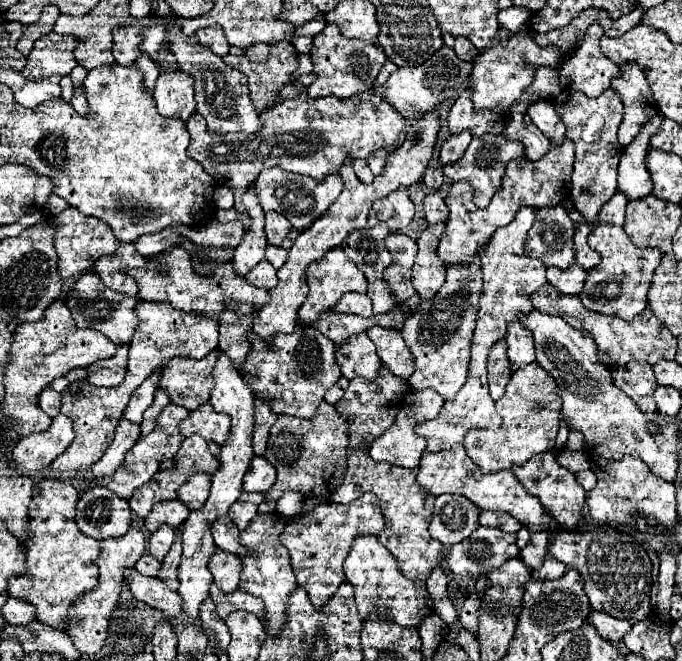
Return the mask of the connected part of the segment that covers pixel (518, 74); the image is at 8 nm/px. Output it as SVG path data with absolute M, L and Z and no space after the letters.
M527 25L517 35L509 37L509 43L503 47L501 43L495 43L493 47L485 49L483 55L477 55L473 61L473 73L471 73L471 87L473 87L473 105L475 109L491 109L503 117L509 115L511 105L521 97L521 93L531 85L535 69L525 65L525 59L531 65L549 65L559 67L561 65L561 53L555 47L537 47L535 43L535 31Z

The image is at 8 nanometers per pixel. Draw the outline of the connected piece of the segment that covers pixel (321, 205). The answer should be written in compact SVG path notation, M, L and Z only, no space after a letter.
M271 167L271 169L263 169L259 173L253 187L259 193L259 203L261 203L263 211L281 213L289 219L293 229L303 231L303 229L311 227L311 223L315 219L319 219L329 209L329 205L339 197L339 193L343 191L343 181L339 175L329 175L325 181L319 183L311 177L289 173L289 171L283 171L281 167Z

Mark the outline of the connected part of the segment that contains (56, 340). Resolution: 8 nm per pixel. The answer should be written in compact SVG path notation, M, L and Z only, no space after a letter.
M55 301L35 323L23 323L15 331L15 341L11 345L11 361L5 367L5 401L3 413L9 419L9 427L3 433L5 439L25 437L31 433L47 431L51 417L41 411L37 405L39 393L51 385L53 379L63 377L75 367L87 367L99 359L109 359L115 355L119 345L111 343L103 333L95 329L77 329L71 317L71 311L63 301Z

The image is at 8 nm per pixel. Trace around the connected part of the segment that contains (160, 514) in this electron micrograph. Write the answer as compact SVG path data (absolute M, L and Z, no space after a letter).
M161 501L161 503L155 503L151 513L145 517L145 529L149 533L155 533L161 525L169 525L169 527L175 529L175 527L183 525L187 515L189 515L189 509L183 503Z

